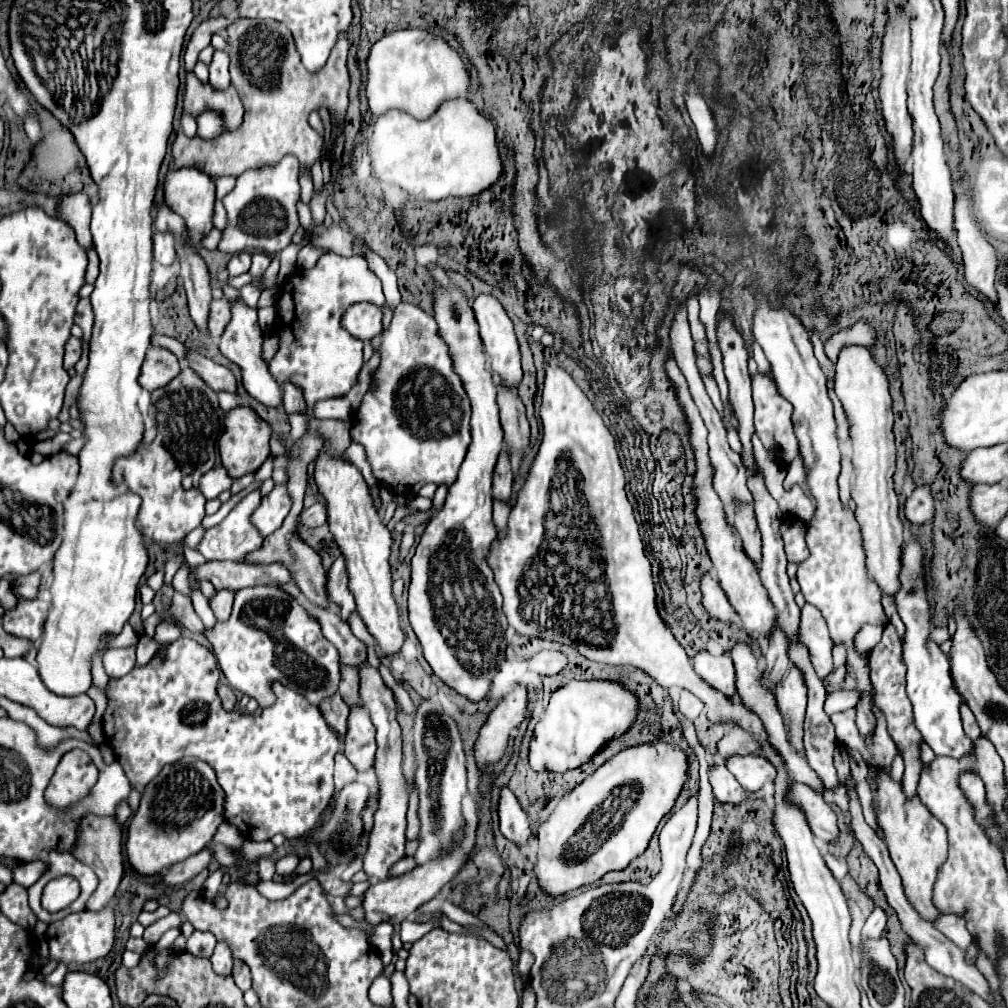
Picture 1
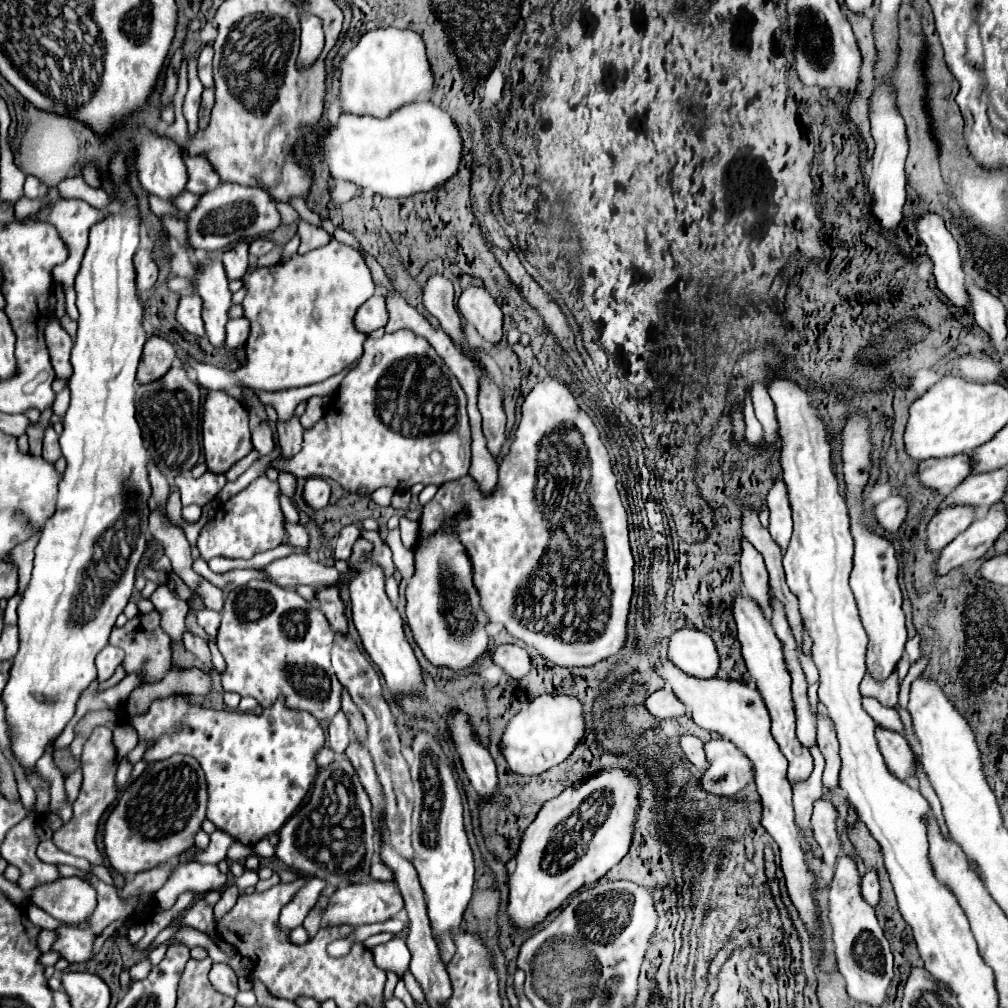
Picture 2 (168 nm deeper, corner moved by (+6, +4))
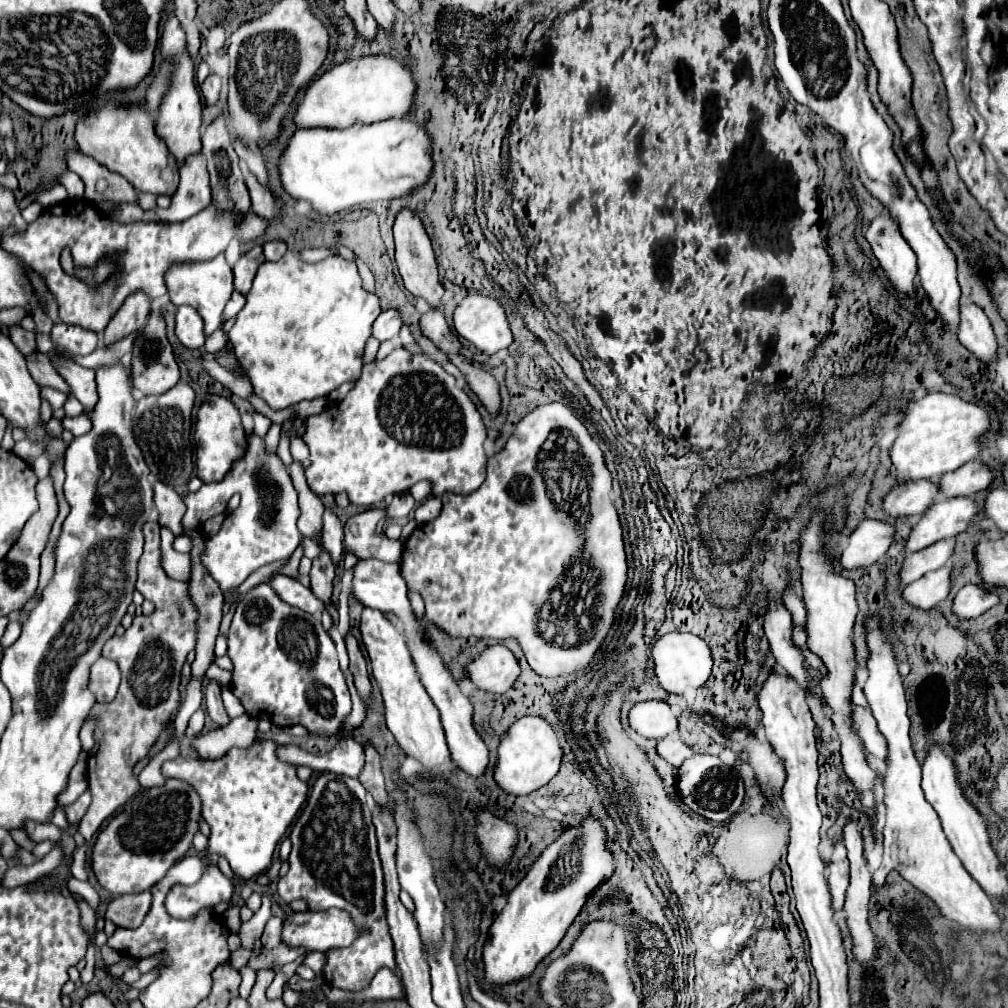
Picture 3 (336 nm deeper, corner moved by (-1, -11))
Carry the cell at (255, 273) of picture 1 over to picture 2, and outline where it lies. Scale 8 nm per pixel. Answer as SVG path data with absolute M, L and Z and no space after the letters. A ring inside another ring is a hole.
M256 238L256 240L250 244L250 256L260 258L260 256L268 254L272 248L274 248L274 242L272 242L272 240L268 240L268 238Z

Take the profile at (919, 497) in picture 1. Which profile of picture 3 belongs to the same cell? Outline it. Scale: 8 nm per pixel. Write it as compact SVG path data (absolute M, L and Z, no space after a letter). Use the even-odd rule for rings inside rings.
M865 519L859 523L859 527L851 533L849 545L841 553L841 565L843 569L857 569L867 567L879 559L885 557L891 543L895 539L895 527L877 521L877 519Z

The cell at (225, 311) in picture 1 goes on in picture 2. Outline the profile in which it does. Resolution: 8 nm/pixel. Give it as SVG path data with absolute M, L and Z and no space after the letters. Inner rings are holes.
M196 294L182 296L180 302L178 302L176 320L178 320L178 324L186 332L196 334L196 336L204 336L206 330L204 330L204 322L202 322L200 312L202 312L202 300L200 300L200 296L196 296Z

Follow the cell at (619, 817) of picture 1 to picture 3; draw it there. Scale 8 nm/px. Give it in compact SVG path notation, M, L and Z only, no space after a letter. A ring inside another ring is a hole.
M587 815L587 819L583 819L579 825L565 827L559 837L539 855L539 859L535 859L527 875L509 893L509 901L503 911L495 917L489 929L489 941L483 947L485 981L499 985L531 975L537 963L559 945L567 927L575 921L581 907L585 905L587 897L615 873L615 867L615 857L607 849L607 829L603 827L603 821L599 817L595 819L595 815Z

